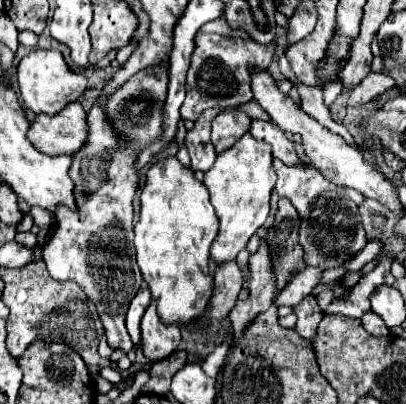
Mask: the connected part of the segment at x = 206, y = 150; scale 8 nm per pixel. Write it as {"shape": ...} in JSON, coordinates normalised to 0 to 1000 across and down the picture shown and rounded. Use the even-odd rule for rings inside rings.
{"shape":[[[510,270],[490,285],[490,295],[480,300],[480,314],[470,324],[461,324],[456,334],[456,364],[470,384],[470,418],[475,423],[510,423],[534,379],[520,359],[520,344],[515,344],[515,324],[520,324],[520,300],[530,285],[539,285],[544,270]]]}

